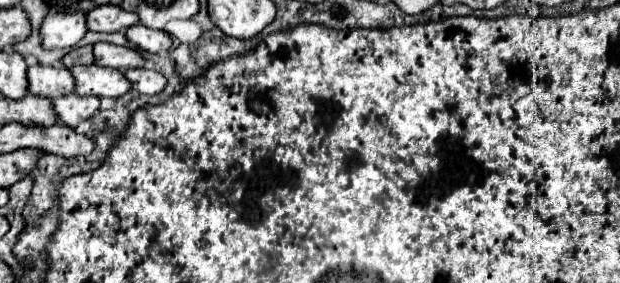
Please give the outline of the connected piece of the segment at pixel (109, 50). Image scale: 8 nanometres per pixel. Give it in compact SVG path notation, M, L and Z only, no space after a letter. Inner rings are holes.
M95 44L93 48L95 54L95 64L103 68L115 68L115 70L127 70L127 68L141 68L145 60L141 58L139 52L115 44Z

